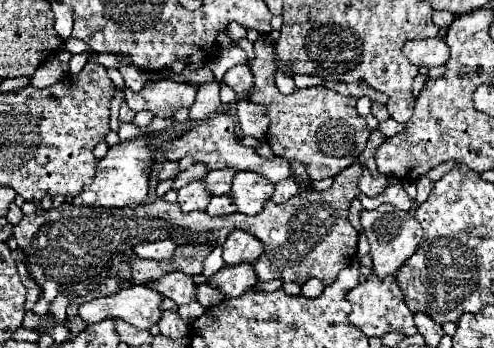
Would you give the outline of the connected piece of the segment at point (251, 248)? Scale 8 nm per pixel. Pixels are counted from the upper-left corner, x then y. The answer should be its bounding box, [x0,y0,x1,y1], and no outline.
[221,230,263,266]

